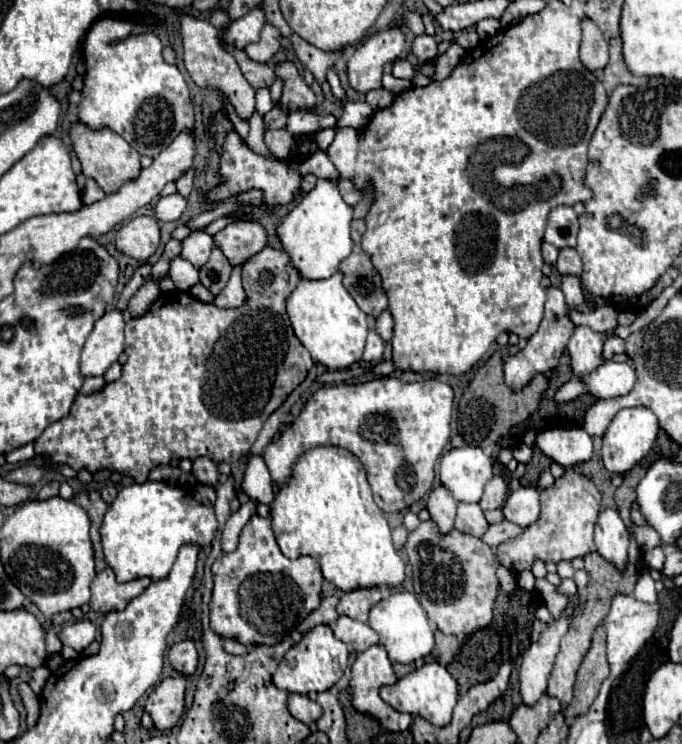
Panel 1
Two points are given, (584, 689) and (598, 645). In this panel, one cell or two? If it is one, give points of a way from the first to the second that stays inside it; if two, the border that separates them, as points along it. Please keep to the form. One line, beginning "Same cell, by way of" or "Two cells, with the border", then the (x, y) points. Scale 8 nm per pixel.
Same cell, by way of (589, 667)

